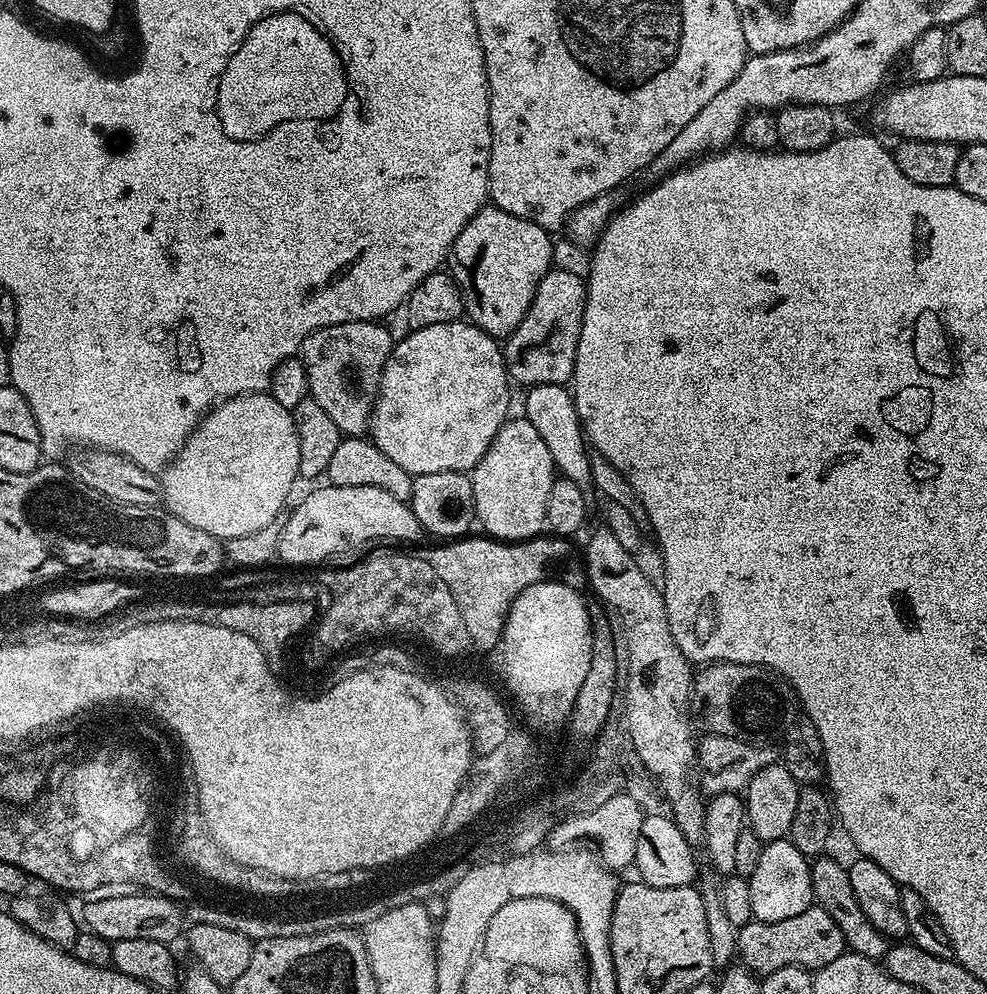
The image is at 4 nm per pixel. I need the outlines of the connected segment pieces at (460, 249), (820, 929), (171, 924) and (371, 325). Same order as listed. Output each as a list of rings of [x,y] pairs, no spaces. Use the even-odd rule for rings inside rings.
[[[485,206],[478,210],[478,214],[468,216],[463,221],[450,253],[451,259],[456,259],[456,265],[450,268],[450,274],[460,285],[467,319],[491,336],[506,338],[510,335],[518,322],[526,318],[526,310],[530,310],[530,302],[534,302],[538,282],[542,282],[548,269],[553,267],[553,243],[553,237],[542,226],[495,206]]]
[[[819,906],[802,910],[802,914],[785,918],[782,922],[753,920],[745,928],[739,929],[736,947],[743,967],[760,978],[774,974],[774,970],[782,970],[782,966],[798,966],[809,970],[830,966],[834,958],[846,951],[838,922],[834,922],[834,918],[830,918],[830,914],[826,914],[826,910]]]
[[[138,892],[134,894],[133,896],[124,896],[124,897],[114,897],[114,898],[106,898],[103,896],[103,894],[97,895],[95,898],[88,898],[85,899],[88,900],[84,904],[84,922],[82,918],[82,924],[85,929],[89,932],[93,932],[94,934],[98,934],[100,937],[103,938],[103,940],[109,941],[109,942],[115,942],[118,940],[129,940],[130,938],[150,938],[150,942],[162,942],[166,945],[171,945],[173,943],[172,940],[176,940],[179,938],[181,939],[182,933],[185,931],[186,928],[186,919],[184,920],[184,916],[182,913],[180,913],[181,905],[177,903],[175,900],[169,900],[166,897],[152,895],[150,892]]]
[[[355,320],[326,326],[311,332],[300,347],[298,357],[305,366],[311,399],[316,400],[318,406],[326,410],[326,414],[330,414],[334,426],[338,426],[338,430],[344,436],[364,436],[369,431],[372,409],[380,394],[380,379],[386,362],[392,357],[394,343],[394,336],[382,325],[383,323],[371,320]]]

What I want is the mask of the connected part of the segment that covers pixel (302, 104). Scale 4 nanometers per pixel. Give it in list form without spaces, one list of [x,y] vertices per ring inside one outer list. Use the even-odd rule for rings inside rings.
[[[283,12],[274,14],[274,18],[264,19],[264,32],[276,32],[276,36],[272,36],[272,40],[276,40],[272,56],[260,56],[264,48],[256,48],[256,56],[244,56],[244,52],[252,52],[252,48],[234,50],[234,58],[230,58],[227,72],[236,72],[236,80],[244,80],[244,88],[240,88],[240,84],[232,84],[232,76],[218,82],[218,118],[222,118],[223,128],[236,128],[238,139],[262,136],[274,130],[274,126],[291,120],[329,120],[335,116],[340,105],[340,64],[336,46],[308,18],[299,12]]]

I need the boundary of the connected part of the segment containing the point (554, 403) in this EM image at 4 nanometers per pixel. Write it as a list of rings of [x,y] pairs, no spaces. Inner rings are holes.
[[[534,384],[527,389],[524,396],[523,419],[538,430],[542,442],[546,442],[556,464],[556,471],[561,477],[577,484],[579,488],[588,490],[593,487],[591,478],[590,448],[586,443],[584,425],[576,412],[576,401],[573,393],[563,384]]]

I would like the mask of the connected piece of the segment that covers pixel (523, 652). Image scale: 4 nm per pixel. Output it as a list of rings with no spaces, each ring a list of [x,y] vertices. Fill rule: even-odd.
[[[540,581],[527,587],[511,604],[500,640],[489,653],[488,659],[501,682],[519,710],[528,716],[526,724],[531,731],[551,731],[558,726],[590,670],[590,659],[593,658],[592,621],[587,601],[583,600],[581,594],[579,589],[570,587],[565,581]]]

